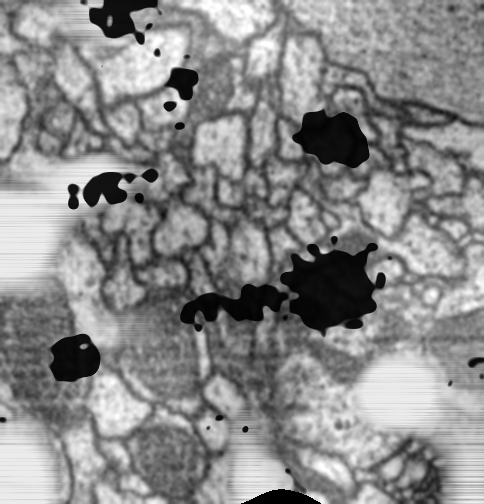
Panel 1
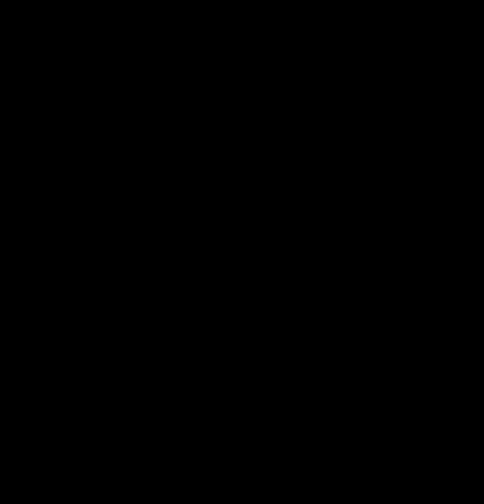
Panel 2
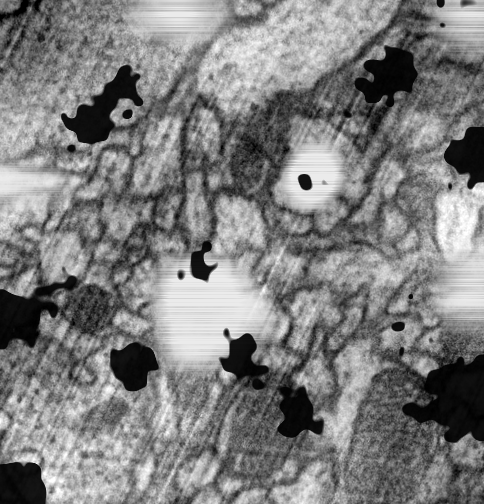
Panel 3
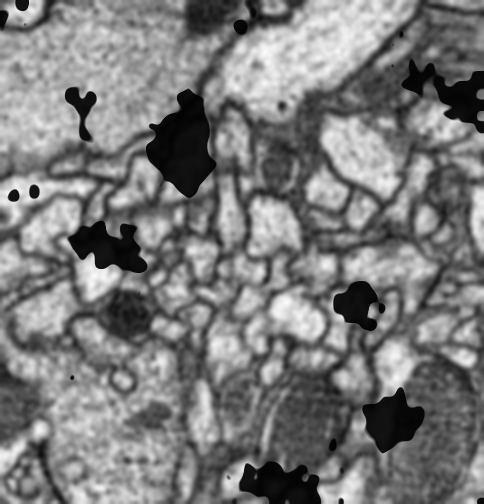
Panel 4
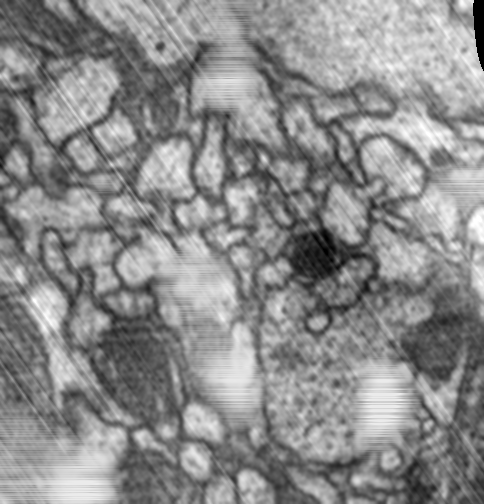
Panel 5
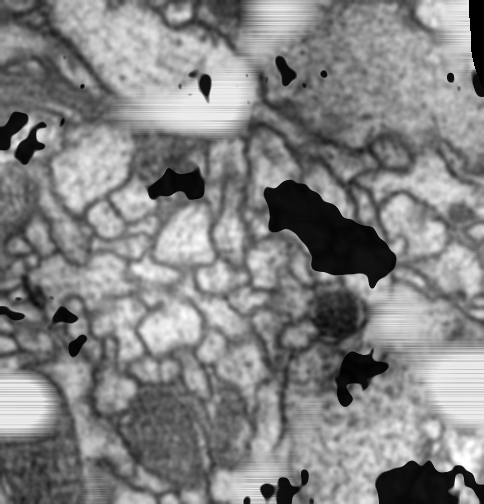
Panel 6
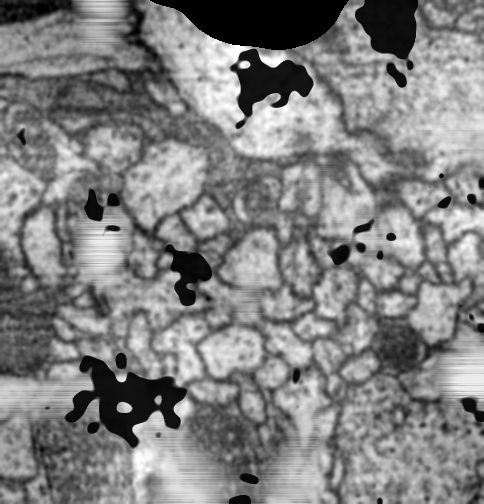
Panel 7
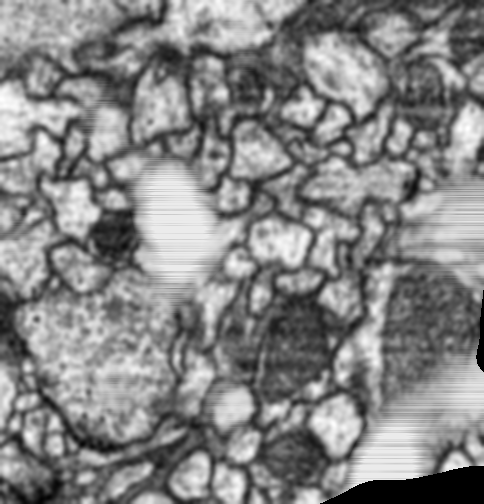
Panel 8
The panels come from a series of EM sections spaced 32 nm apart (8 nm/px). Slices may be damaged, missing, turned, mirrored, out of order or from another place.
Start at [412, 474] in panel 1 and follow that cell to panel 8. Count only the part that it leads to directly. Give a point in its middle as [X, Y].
[53, 445]

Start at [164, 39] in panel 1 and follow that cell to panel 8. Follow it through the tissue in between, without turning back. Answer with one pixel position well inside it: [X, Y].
[341, 70]

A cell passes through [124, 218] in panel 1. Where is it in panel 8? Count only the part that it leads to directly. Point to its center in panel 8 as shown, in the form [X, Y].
[330, 229]

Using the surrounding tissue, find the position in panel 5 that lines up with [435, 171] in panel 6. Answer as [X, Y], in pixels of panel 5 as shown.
[417, 114]

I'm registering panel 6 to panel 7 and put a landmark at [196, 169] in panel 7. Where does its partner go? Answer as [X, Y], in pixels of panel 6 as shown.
[121, 153]

